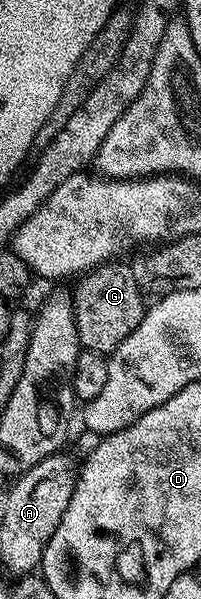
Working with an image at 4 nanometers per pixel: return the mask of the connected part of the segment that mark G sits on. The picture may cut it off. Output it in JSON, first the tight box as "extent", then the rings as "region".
{"extent":[70,262,145,355],"region":[[[107,262],[89,273],[82,274],[74,282],[75,297],[70,298],[71,310],[75,312],[79,344],[89,353],[110,355],[141,323],[145,312],[145,302],[134,268],[117,262]]]}

